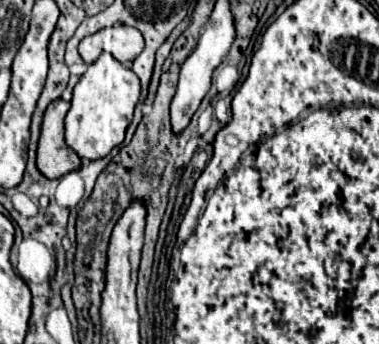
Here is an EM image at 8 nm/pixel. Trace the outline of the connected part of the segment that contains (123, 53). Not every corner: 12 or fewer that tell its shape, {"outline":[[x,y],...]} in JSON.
{"outline":[[113,25],[85,37],[87,65],[102,52],[129,65],[143,51],[135,27]]}

